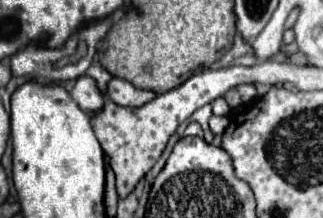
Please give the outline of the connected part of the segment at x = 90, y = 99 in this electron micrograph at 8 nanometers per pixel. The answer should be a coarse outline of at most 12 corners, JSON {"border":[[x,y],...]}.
{"border":[[88,76],[76,80],[70,96],[84,112],[100,110],[102,92]]}

